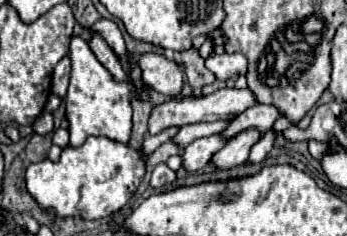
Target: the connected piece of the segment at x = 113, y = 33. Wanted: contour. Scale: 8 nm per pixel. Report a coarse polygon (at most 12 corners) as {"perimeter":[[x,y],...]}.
{"perimeter":[[101,18],[91,30],[101,32],[117,60],[127,54],[115,22]]}

